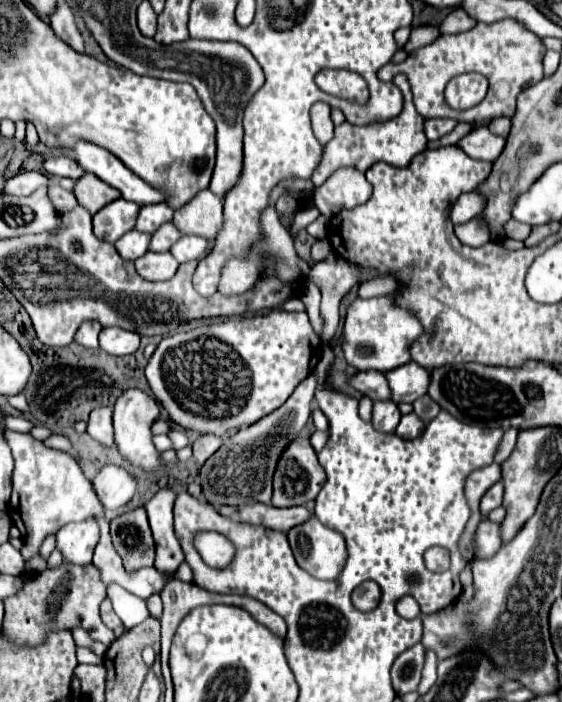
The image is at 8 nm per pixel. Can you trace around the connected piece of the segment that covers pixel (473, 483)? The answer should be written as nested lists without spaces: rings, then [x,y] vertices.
[[[492,463],[489,466],[473,471],[467,477],[467,483],[465,483],[465,495],[467,495],[469,505],[471,507],[473,505],[479,505],[481,495],[496,482],[500,481],[501,478],[501,465],[497,463]]]

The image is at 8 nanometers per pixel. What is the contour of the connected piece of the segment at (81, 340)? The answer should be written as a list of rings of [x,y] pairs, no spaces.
[[[83,323],[75,335],[75,341],[83,347],[89,349],[99,349],[99,333],[101,333],[101,325],[99,323]]]

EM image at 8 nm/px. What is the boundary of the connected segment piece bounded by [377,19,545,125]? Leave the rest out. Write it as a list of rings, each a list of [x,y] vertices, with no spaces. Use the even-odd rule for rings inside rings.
[[[507,19],[491,25],[477,23],[467,33],[441,35],[431,45],[417,49],[417,53],[411,53],[403,63],[391,61],[383,65],[377,77],[381,81],[391,81],[397,73],[405,73],[409,77],[409,83],[415,87],[415,97],[413,97],[415,109],[425,119],[451,117],[457,121],[473,121],[475,125],[481,125],[481,123],[489,123],[495,117],[513,115],[515,99],[519,91],[523,91],[525,85],[543,79],[543,55],[545,55],[545,47],[541,39],[535,33],[529,33],[521,23]],[[465,71],[475,71],[485,75],[489,81],[489,93],[479,105],[467,111],[459,111],[445,103],[443,91],[453,77]]]

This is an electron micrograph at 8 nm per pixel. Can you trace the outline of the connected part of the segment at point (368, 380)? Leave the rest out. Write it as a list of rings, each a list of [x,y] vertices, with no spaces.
[[[359,371],[353,377],[349,377],[349,385],[357,389],[359,393],[375,399],[389,399],[389,385],[383,373],[379,371]]]

